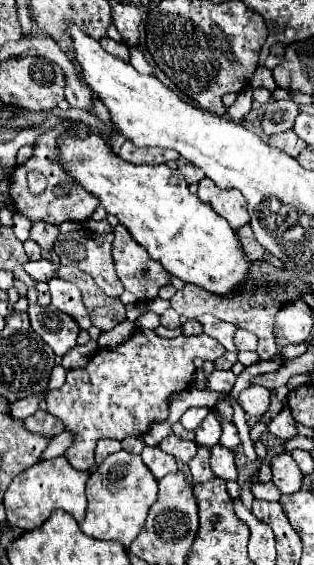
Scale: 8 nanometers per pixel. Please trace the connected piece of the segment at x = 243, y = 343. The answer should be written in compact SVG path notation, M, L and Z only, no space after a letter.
M237 329L235 331L235 347L239 351L255 351L257 349L257 337L251 331Z

